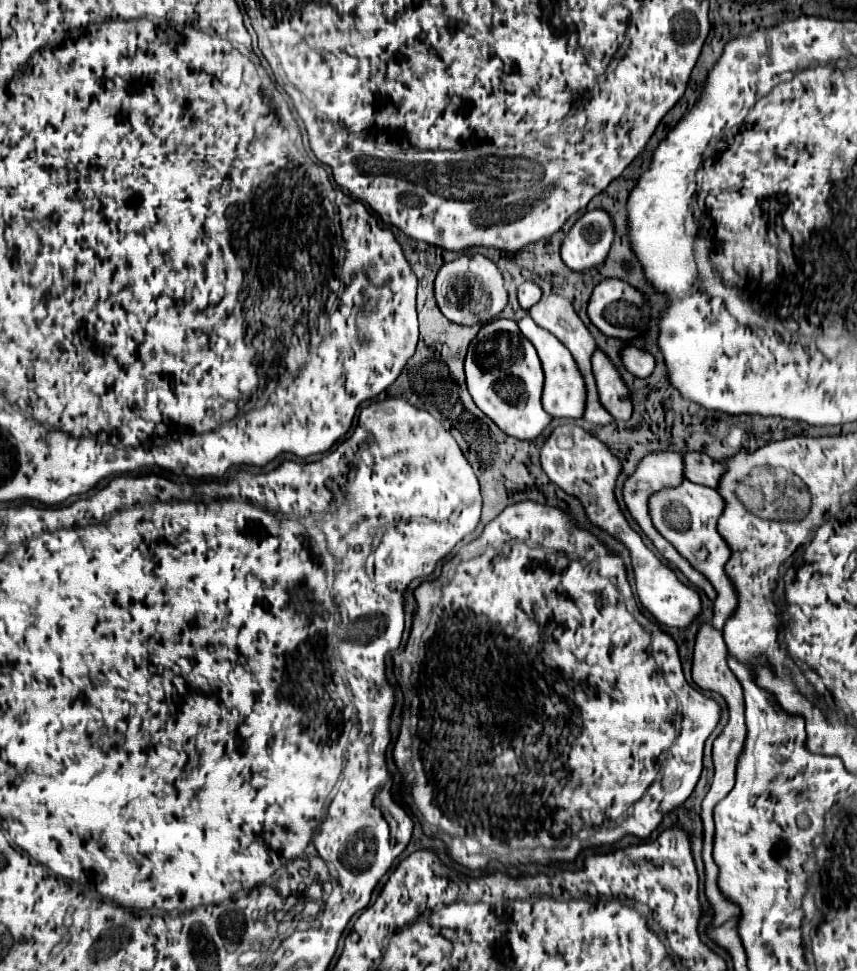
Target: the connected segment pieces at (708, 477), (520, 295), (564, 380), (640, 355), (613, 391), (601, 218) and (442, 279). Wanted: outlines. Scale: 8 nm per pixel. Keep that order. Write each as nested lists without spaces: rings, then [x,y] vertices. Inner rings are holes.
[[[699,451],[683,453],[683,475],[693,483],[717,487],[717,481],[723,475],[723,471],[725,471],[723,465],[711,459],[707,453],[699,453]]]
[[[525,281],[523,285],[519,285],[519,289],[517,289],[517,299],[519,299],[519,305],[527,311],[529,307],[533,307],[539,299],[541,299],[541,295],[543,295],[543,291],[535,285],[535,283],[529,283],[529,281]]]
[[[523,317],[521,321],[517,321],[521,333],[533,343],[541,365],[543,365],[543,373],[545,373],[545,385],[543,385],[543,409],[551,415],[551,417],[567,417],[567,419],[579,419],[583,415],[583,405],[585,405],[585,385],[583,385],[583,377],[577,369],[577,363],[573,361],[571,353],[567,347],[561,345],[561,341],[557,337],[553,337],[549,331],[537,327],[533,323],[531,317]]]
[[[621,347],[619,349],[619,357],[625,365],[625,369],[629,369],[629,373],[633,373],[635,377],[649,377],[653,367],[655,367],[655,359],[651,353],[647,353],[645,349],[639,347]]]
[[[599,349],[591,357],[591,365],[593,365],[593,375],[595,375],[595,383],[597,383],[597,393],[599,393],[601,405],[615,419],[629,421],[631,409],[633,409],[631,407],[631,399],[629,399],[629,389],[621,381],[617,369],[611,365],[607,355],[601,353]]]
[[[605,211],[585,213],[567,233],[561,259],[573,271],[587,271],[605,261],[613,243],[613,225]]]
[[[463,255],[443,265],[435,279],[435,299],[441,313],[459,325],[485,323],[507,305],[507,291],[497,265],[483,255]]]

